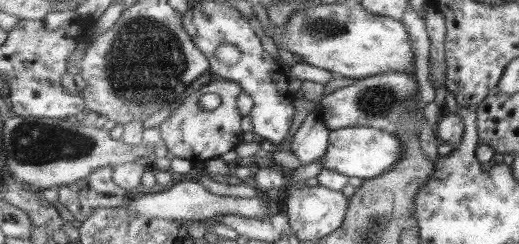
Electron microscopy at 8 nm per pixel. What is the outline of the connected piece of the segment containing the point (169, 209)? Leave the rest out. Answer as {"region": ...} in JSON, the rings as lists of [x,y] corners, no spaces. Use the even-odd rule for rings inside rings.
{"region":[[[192,180],[173,185],[168,191],[141,196],[129,201],[126,207],[130,213],[138,213],[148,219],[169,219],[185,224],[187,221],[213,221],[220,215],[241,215],[251,218],[265,218],[273,213],[273,206],[268,199],[262,197],[225,197],[214,195],[204,185]]]}

